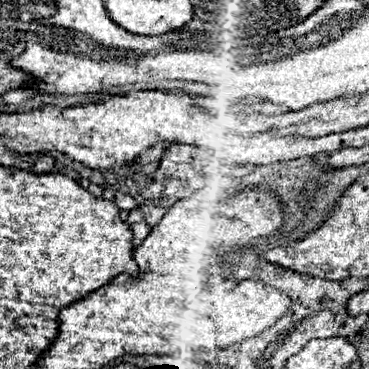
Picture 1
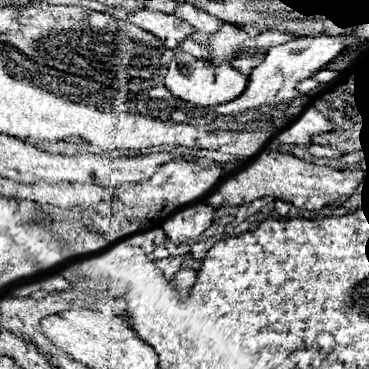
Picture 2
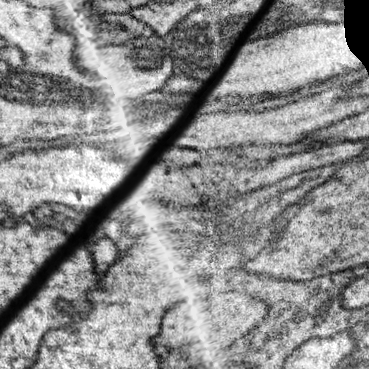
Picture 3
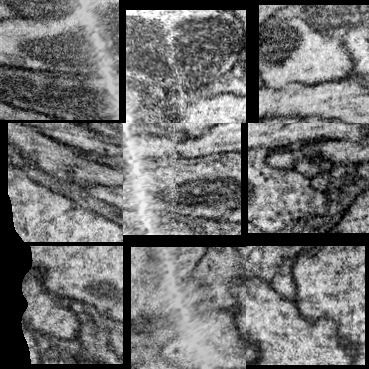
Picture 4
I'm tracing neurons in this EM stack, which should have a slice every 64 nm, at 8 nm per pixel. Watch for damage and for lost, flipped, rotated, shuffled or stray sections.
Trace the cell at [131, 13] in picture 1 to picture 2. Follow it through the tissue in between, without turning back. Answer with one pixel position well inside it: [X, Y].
[202, 84]

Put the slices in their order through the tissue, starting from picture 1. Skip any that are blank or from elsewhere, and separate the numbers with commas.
1, 2, 3, 4

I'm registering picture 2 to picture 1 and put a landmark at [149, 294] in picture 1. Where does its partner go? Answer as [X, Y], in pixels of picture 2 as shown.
[179, 349]

